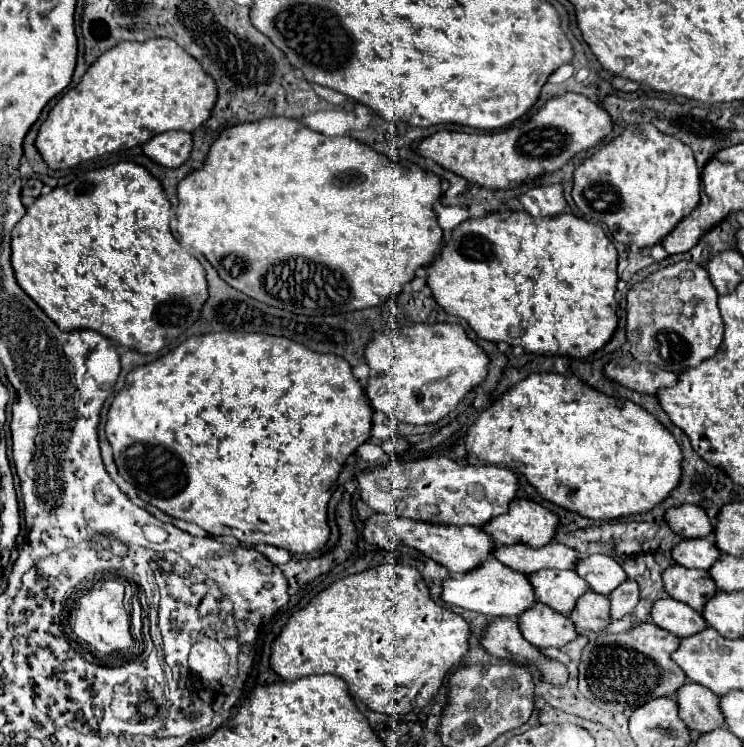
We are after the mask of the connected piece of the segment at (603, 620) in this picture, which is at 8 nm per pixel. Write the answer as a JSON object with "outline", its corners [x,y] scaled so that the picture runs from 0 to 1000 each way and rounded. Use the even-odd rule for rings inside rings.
{"outline":[[[790,793],[790,798],[780,801],[780,809],[774,809],[774,819],[769,819],[766,827],[780,846],[788,843],[809,846],[823,833],[817,798]]]}

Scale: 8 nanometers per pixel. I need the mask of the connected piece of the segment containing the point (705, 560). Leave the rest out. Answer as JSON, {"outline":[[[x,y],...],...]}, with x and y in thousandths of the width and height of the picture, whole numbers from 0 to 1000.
{"outline":[[[949,718],[949,720],[914,726],[909,731],[909,739],[903,739],[903,742],[914,758],[954,763],[970,739],[962,734],[960,718]]]}

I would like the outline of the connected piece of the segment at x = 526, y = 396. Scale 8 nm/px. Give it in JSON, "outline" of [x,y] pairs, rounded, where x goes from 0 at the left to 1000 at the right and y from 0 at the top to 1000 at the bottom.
{"outline":[[[712,501],[688,517],[629,573],[624,594],[656,621],[702,632],[728,667],[796,696],[874,685],[917,640],[917,602],[874,552],[755,501]]]}

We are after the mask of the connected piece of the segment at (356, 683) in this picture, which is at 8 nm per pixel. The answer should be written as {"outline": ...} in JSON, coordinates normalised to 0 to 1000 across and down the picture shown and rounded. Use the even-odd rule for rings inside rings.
{"outline":[[[513,755],[484,768],[452,776],[441,790],[430,793],[419,806],[392,822],[379,849],[366,862],[366,894],[382,910],[401,910],[419,902],[452,902],[468,913],[478,937],[492,940],[505,953],[548,956],[556,948],[570,948],[586,926],[616,894],[632,870],[634,843],[629,833],[589,811],[567,768],[554,758]]]}

